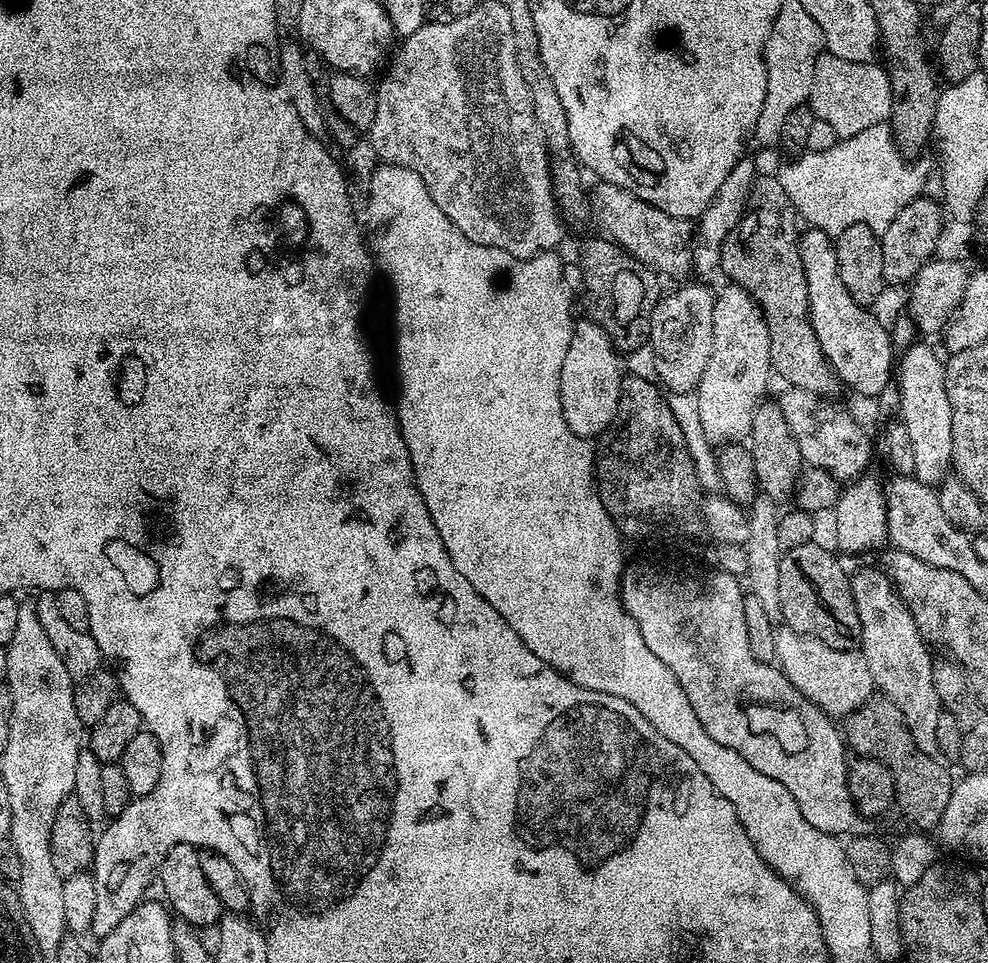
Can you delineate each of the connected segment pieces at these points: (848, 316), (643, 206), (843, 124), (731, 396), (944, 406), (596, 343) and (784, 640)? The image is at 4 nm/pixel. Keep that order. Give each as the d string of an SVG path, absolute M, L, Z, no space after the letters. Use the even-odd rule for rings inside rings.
M820 228L800 232L800 257L806 274L808 321L814 326L818 346L835 370L841 385L860 396L879 397L894 376L894 345L889 329L865 305L854 302L838 274L836 241Z
M596 182L593 188L591 185L588 206L591 219L596 219L597 226L604 231L601 233L626 249L638 262L647 264L657 273L665 272L668 276L684 276L693 271L693 221L674 218L658 210L658 206L650 206L650 202L630 194L630 190L622 190L622 186L603 182Z
M827 51L816 59L814 86L808 104L816 118L831 125L834 134L840 138L862 134L862 130L870 130L870 126L883 124L891 117L892 82L889 73L877 64L846 61Z
M729 283L727 287L721 292L715 293L716 301L712 319L714 322L714 346L710 350L710 362L706 362L706 370L702 370L702 378L694 389L705 436L713 446L735 444L743 441L751 433L754 410L765 399L764 391L768 388L768 376L773 375L770 334L762 310L746 289L733 283Z
M913 342L903 349L898 360L898 387L900 390L899 419L910 434L914 450L914 470L912 475L923 484L939 486L944 483L952 468L952 415L950 398L946 394L946 367L943 359L939 360L926 345Z
M579 319L572 329L570 347L562 362L559 378L559 398L563 418L578 437L587 440L599 437L612 424L617 404L620 401L622 364L619 355L604 330L592 320Z
M787 626L776 629L775 663L807 700L814 702L827 716L833 718L851 716L874 695L870 666L866 666L863 652L834 650L826 646L826 642L818 642L818 638L798 634Z

